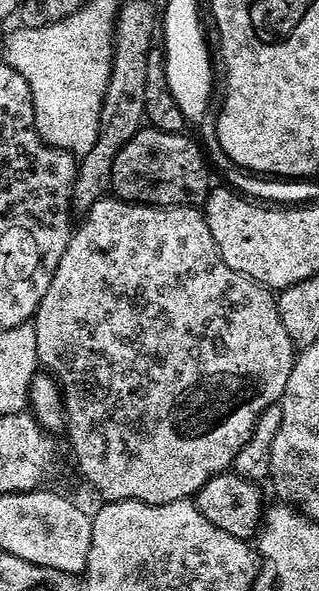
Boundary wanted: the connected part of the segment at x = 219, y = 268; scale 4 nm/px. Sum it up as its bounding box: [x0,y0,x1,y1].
[34,197,298,503]

